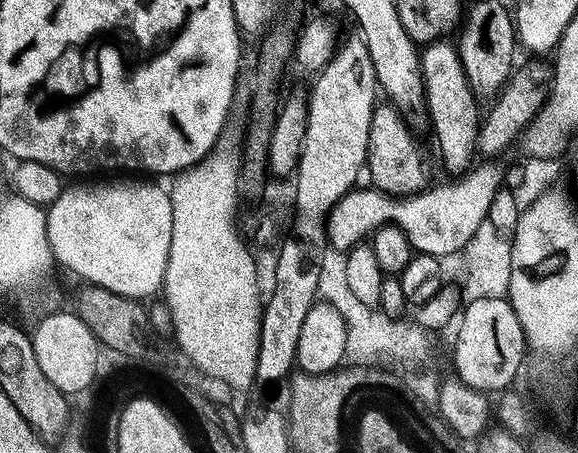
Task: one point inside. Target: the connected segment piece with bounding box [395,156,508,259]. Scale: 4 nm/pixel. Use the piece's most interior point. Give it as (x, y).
(448, 215)

